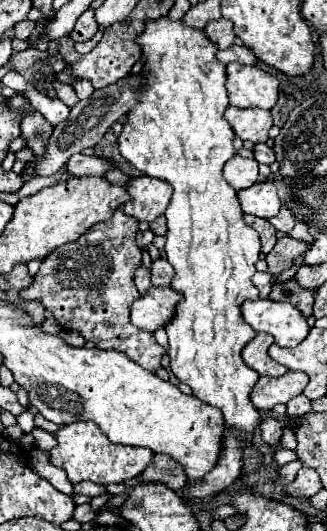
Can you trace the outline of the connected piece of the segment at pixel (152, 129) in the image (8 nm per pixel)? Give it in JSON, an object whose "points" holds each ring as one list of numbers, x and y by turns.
{"points":[[162,18,162,20,158,20,158,22,148,22,146,28,144,28,144,34,140,36,138,42,140,42,140,46,142,46,142,56,146,58,144,70,146,70,146,74,148,74,148,90,142,94,140,102,130,110,129,113,134,113,136,116,134,116,134,118,128,118,128,120,124,122,122,133,118,138,118,148,120,148,120,154,122,154,128,162,132,162,142,174,152,176,152,178,166,180,166,182,174,188,172,198,170,198,170,204,168,204,168,208,166,208,166,212,164,212,164,214,166,214,166,220,168,220,168,234,166,234,166,240,168,240,168,242,166,242,166,246,164,246,164,252,166,252,166,260,174,266,174,272,176,272,176,274,174,274,174,280,172,280,172,288,174,288,176,292,182,294,182,300,180,300,180,304,176,306,176,314,174,314,172,322,166,324,166,334,168,334,168,340,170,340,170,350,168,350,168,356,170,356,170,370,172,370,172,374,174,374,180,382,184,382,184,384,188,384,188,386,192,388,192,394,194,394,194,396,198,396,202,402,206,402,206,404,210,404,210,406,220,408,222,414,224,414,226,428,230,428,230,432,226,434,224,448,222,448,222,456,220,456,216,468,214,468,210,474,206,474,202,480,198,480,198,482,194,482,194,484,186,484,186,488,184,488,184,496,186,496,186,498,192,498,194,502,204,502,204,500,208,500,210,496,214,496,216,492,220,492,220,490,232,486,234,480,240,476,240,468,242,468,242,446,244,446,246,442,240,440,238,434,244,432,246,438,250,440,250,438,252,438,252,432,254,432,254,428,256,428,256,424,258,424,258,410,256,410,256,408,252,406,252,402,250,402,250,392,252,392,252,388,254,388,254,384,256,384,256,380,258,380,260,376,258,376,252,368,248,368,248,366,242,362,242,358,240,358,240,350,252,340,252,336,256,336,256,332,240,318,240,306,242,306,244,300,256,300,256,298,258,298,258,288,252,284,252,274,256,272,254,264,256,264,258,254,260,254,260,236,256,234,256,230,252,230,252,228,244,222,244,218,242,218,244,214,242,214,240,202,238,202,238,198,236,198,236,190,226,182,226,178,224,178,224,174,222,174,222,166,226,164,226,160,230,160,230,158,236,154,236,150,232,148,234,132,232,132,230,124,228,124,226,118,224,118,224,110,226,110,226,106,228,106,226,66,220,64,220,62,216,60,218,48,206,38,204,30,188,28,188,26,182,26,180,20,178,20,178,22,170,22,168,18]]}

